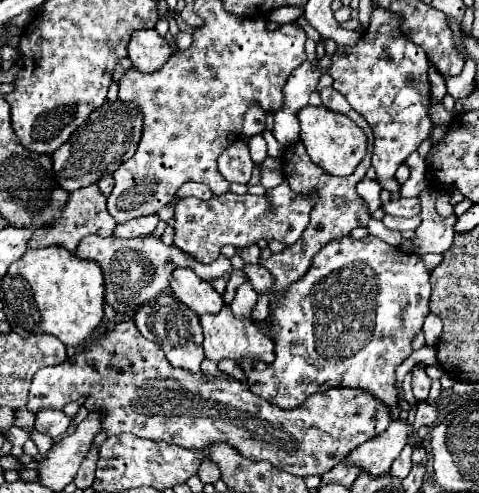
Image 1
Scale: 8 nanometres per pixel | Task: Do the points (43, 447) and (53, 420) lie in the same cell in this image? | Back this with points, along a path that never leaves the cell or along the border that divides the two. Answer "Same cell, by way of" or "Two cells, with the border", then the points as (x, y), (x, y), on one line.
Two cells, with the border (35, 428), (36, 431), (39, 431), (44, 435), (48, 435), (48, 437), (54, 438)

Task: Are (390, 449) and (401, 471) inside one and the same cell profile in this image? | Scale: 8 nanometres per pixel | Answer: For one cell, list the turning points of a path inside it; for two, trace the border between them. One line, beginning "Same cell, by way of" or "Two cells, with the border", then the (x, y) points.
Two cells, with the border (389, 473), (392, 463), (394, 463), (394, 461), (400, 456), (402, 449), (404, 449), (404, 447), (411, 442)

